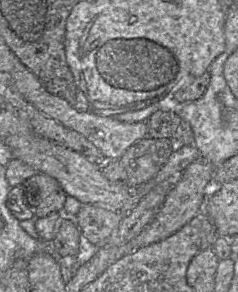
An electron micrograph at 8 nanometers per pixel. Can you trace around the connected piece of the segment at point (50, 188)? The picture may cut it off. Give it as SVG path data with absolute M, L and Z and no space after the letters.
M37 172L24 183L26 198L30 196L31 190L35 190L38 205L30 207L30 209L35 213L36 218L63 213L67 194L57 179L42 172Z

